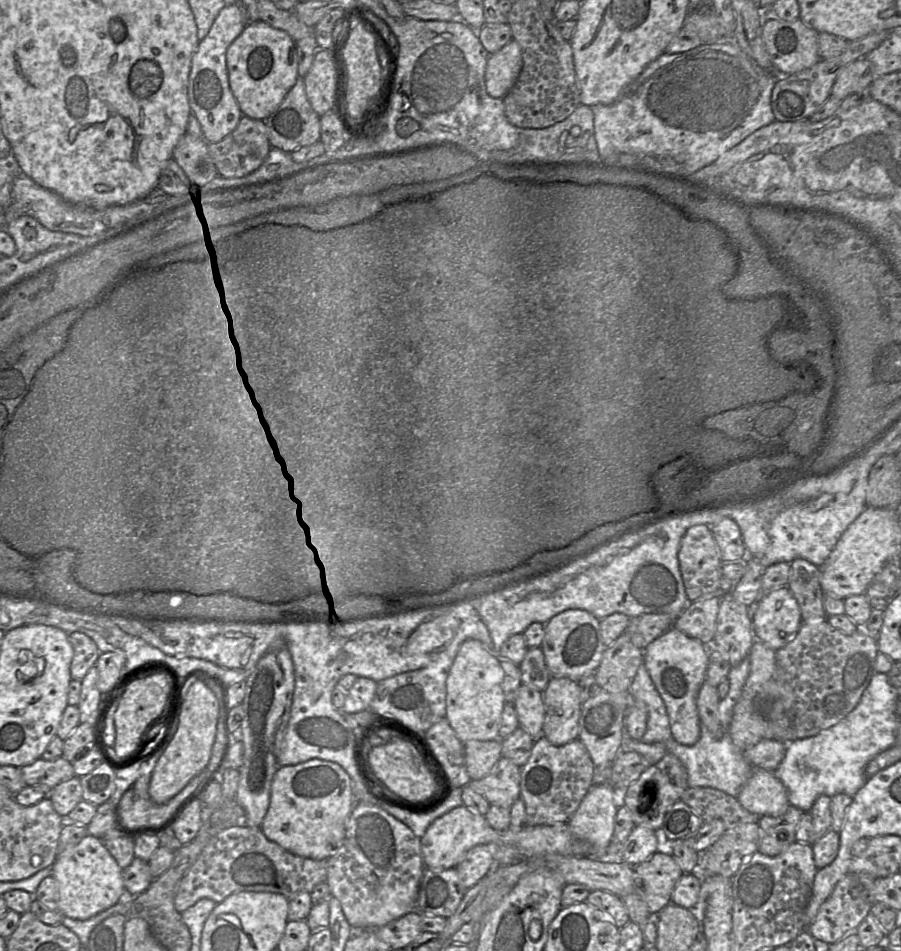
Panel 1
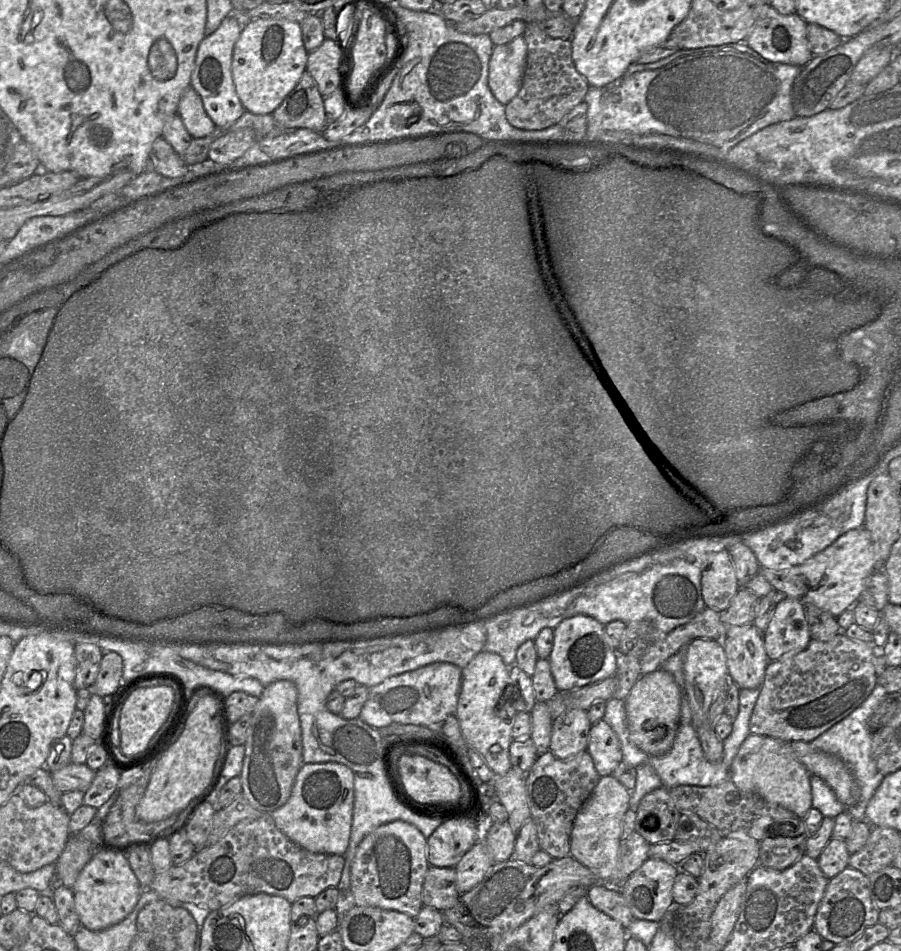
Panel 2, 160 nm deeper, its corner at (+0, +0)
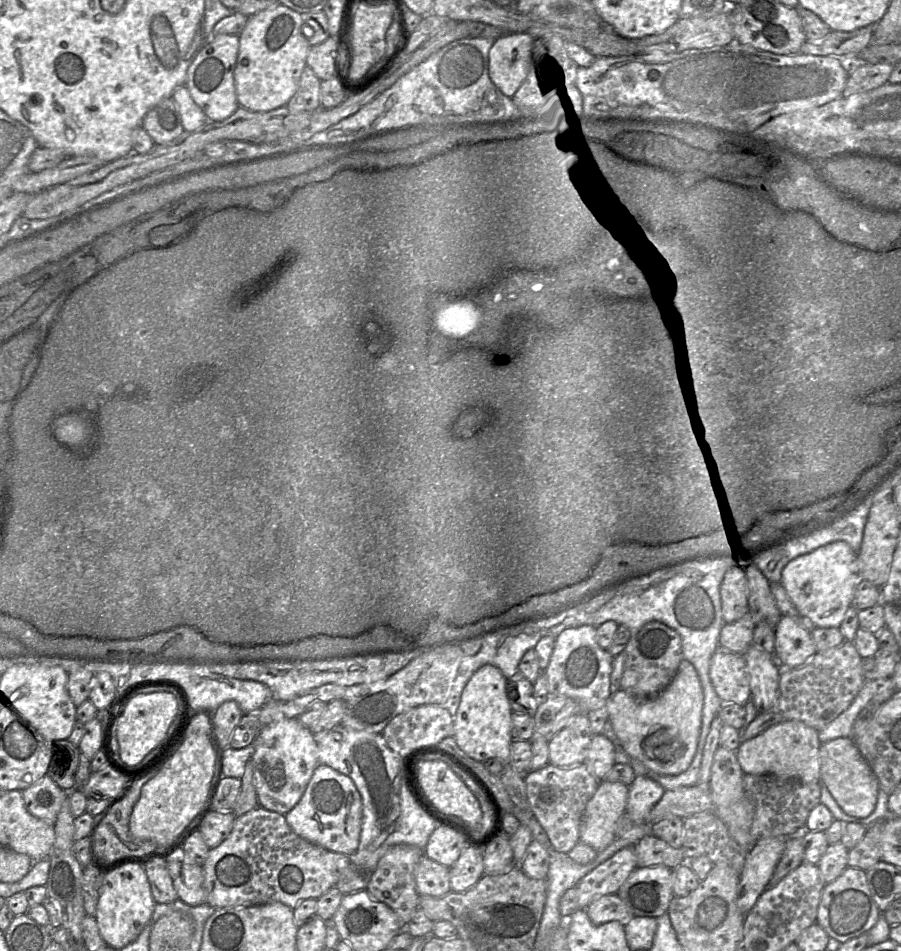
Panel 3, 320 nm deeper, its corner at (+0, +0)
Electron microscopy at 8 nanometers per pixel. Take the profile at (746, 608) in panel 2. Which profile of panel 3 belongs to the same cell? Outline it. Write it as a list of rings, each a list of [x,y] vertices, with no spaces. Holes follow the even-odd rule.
[[[749,612],[735,622],[724,624],[719,635],[719,648],[743,654],[752,645],[755,626]]]

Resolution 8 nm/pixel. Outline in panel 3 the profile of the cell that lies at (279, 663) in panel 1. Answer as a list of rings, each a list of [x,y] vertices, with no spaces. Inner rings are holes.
[[[297,718],[283,719],[263,726],[252,745],[254,787],[259,805],[285,815],[299,802],[319,765],[314,734]]]

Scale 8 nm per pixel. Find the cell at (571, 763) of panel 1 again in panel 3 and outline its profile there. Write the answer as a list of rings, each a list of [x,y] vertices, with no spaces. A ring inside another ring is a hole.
[[[548,763],[531,771],[524,781],[530,810],[547,834],[550,847],[568,854],[580,842],[581,818],[600,781],[592,775],[586,763],[571,767],[558,767]]]

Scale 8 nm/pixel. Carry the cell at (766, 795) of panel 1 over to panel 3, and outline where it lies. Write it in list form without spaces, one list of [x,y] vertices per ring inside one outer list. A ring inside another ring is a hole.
[[[785,721],[769,727],[758,736],[742,741],[736,750],[744,774],[769,774],[782,780],[820,783],[819,731],[801,721]]]

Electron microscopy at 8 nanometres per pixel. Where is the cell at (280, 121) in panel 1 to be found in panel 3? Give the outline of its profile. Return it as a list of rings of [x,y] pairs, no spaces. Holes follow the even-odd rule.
[[[306,66],[302,72],[298,89],[286,107],[291,112],[314,111],[321,107],[321,80],[311,67]]]

